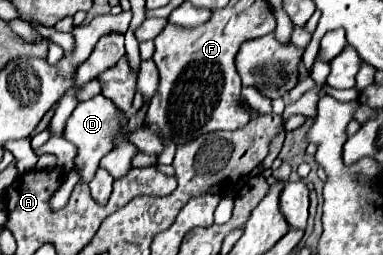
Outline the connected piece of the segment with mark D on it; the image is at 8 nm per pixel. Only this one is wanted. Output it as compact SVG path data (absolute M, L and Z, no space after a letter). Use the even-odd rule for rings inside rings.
M99 94L87 102L79 102L77 108L73 110L73 114L69 116L69 120L65 122L63 138L73 142L79 148L75 168L81 170L83 182L89 182L89 178L93 178L93 174L99 166L99 160L111 150L113 138L119 134L123 120L125 120L125 114L121 114L121 110L113 108L113 102L109 102L107 98L101 98L101 94Z

